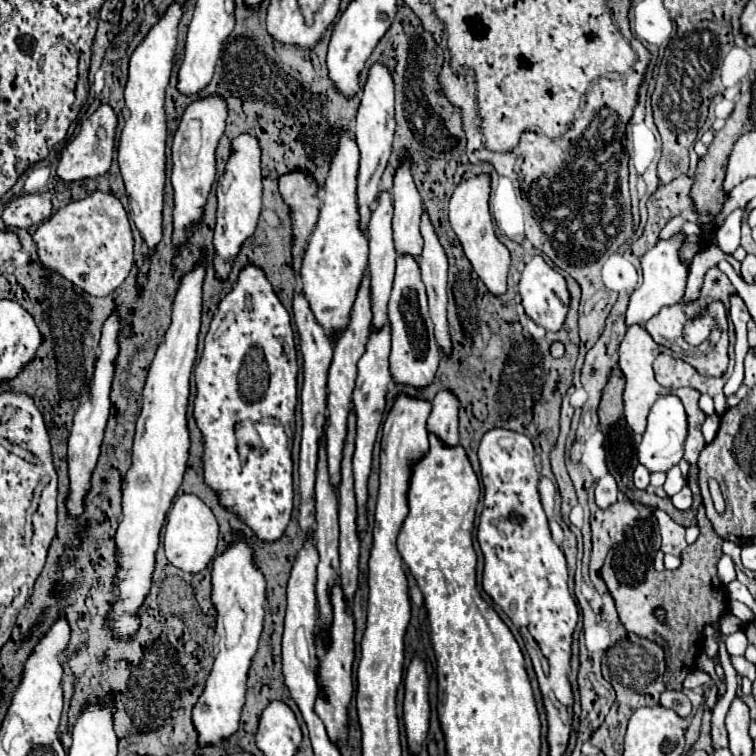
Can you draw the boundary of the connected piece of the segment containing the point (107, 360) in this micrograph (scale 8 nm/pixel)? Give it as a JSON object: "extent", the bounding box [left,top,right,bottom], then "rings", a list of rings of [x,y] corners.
{"extent":[67,313,119,517],"rings":[[[113,313],[105,325],[103,325],[103,335],[101,335],[101,355],[97,357],[95,363],[95,379],[91,385],[91,395],[87,397],[87,401],[81,403],[81,407],[77,409],[75,417],[73,417],[73,429],[69,435],[69,451],[67,451],[67,463],[69,463],[69,495],[67,495],[67,513],[71,517],[79,517],[85,513],[85,497],[91,491],[91,475],[95,471],[99,453],[101,453],[101,441],[103,441],[103,431],[107,425],[107,417],[109,417],[109,409],[111,409],[111,401],[109,401],[109,389],[111,389],[111,381],[113,381],[113,363],[117,357],[117,333],[119,333],[119,319]]]}

